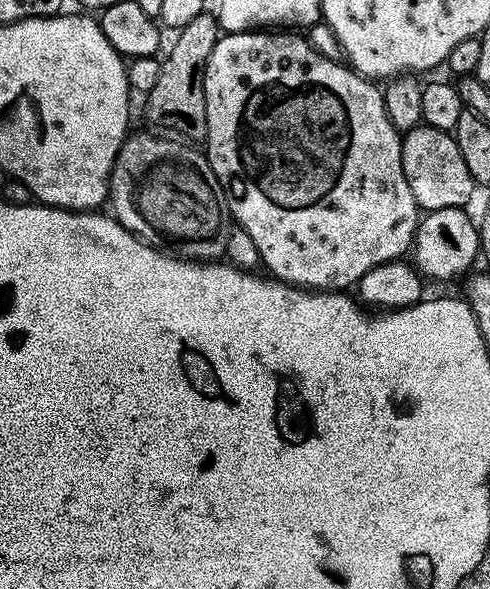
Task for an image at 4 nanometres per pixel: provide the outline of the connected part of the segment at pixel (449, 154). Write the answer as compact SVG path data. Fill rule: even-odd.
M421 123L419 128L403 133L400 145L402 170L406 174L410 194L414 194L416 199L417 209L430 213L447 208L464 208L467 205L467 200L474 193L474 185L470 170L466 170L466 162L462 162L462 150L458 150L453 133Z

